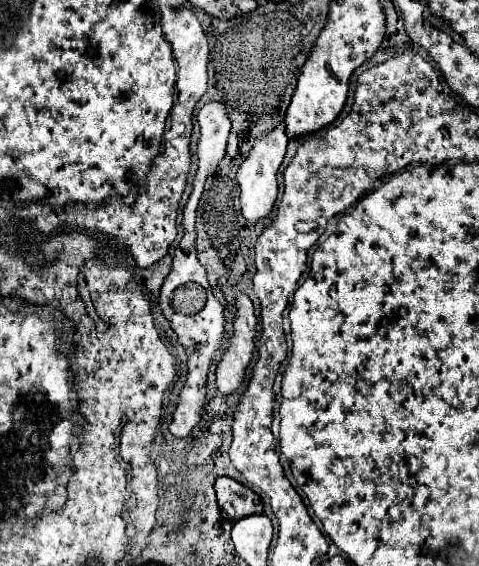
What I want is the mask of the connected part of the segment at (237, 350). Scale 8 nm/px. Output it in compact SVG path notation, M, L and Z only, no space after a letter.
M237 294L237 318L233 322L233 338L229 350L217 366L217 390L223 396L233 394L245 378L245 370L253 358L255 350L255 326L257 318L253 314L253 304L245 294Z

